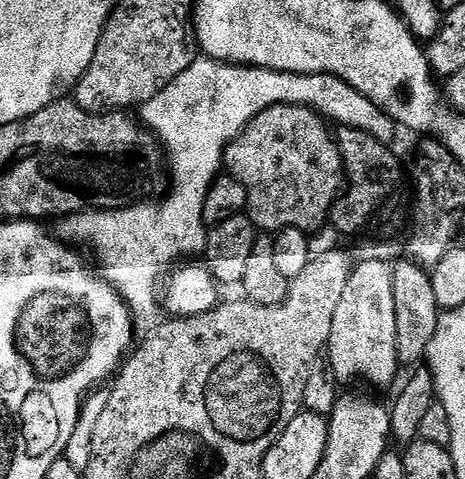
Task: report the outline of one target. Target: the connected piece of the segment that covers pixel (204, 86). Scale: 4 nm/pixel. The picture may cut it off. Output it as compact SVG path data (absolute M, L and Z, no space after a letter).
M206 56L192 60L182 75L178 75L142 107L143 124L155 134L166 150L166 161L170 166L170 188L166 195L128 205L125 209L85 209L83 213L72 213L59 222L58 233L65 242L76 247L89 245L96 252L102 276L122 295L132 312L132 323L137 334L153 333L165 320L162 282L169 276L173 266L185 259L199 258L208 245L208 229L202 207L206 207L206 195L210 187L221 176L225 149L257 115L275 105L305 105L329 122L337 121L337 126L366 131L366 135L374 135L374 139L385 143L391 142L391 137L398 132L398 126L392 118L387 117L373 101L354 91L354 87L350 87L350 83L341 77L329 73L283 73L277 69L225 65L223 61L213 61Z

